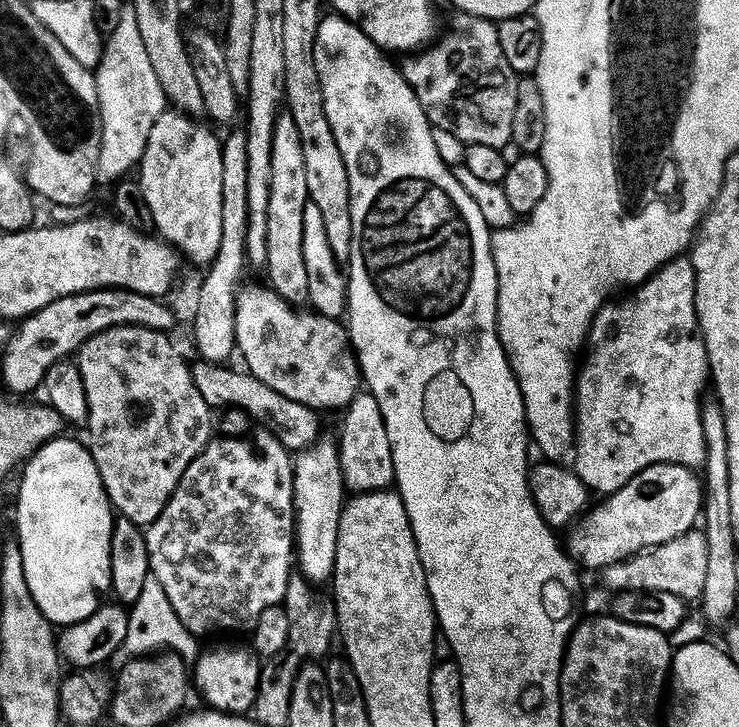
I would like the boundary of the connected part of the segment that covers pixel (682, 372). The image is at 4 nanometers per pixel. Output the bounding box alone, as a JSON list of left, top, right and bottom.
[574,255,710,493]

